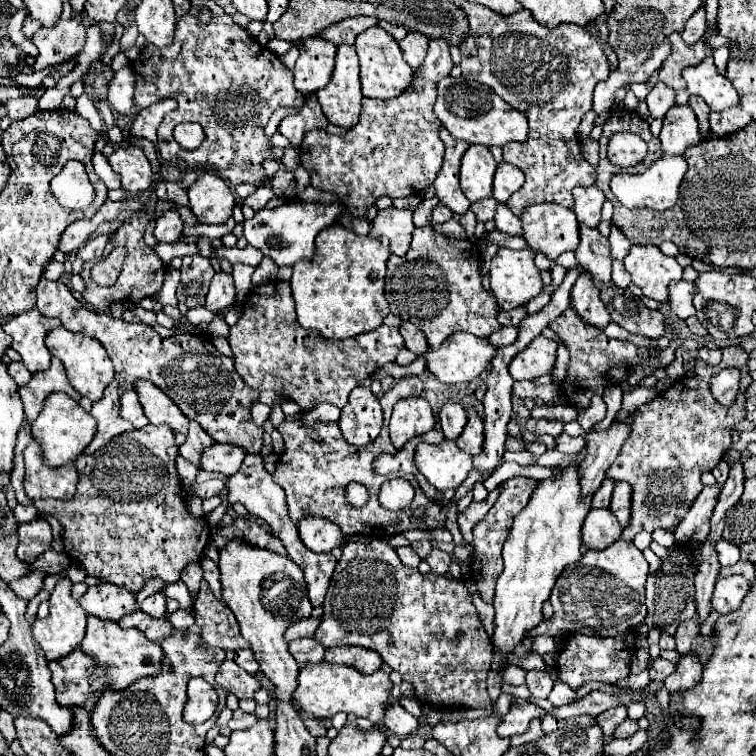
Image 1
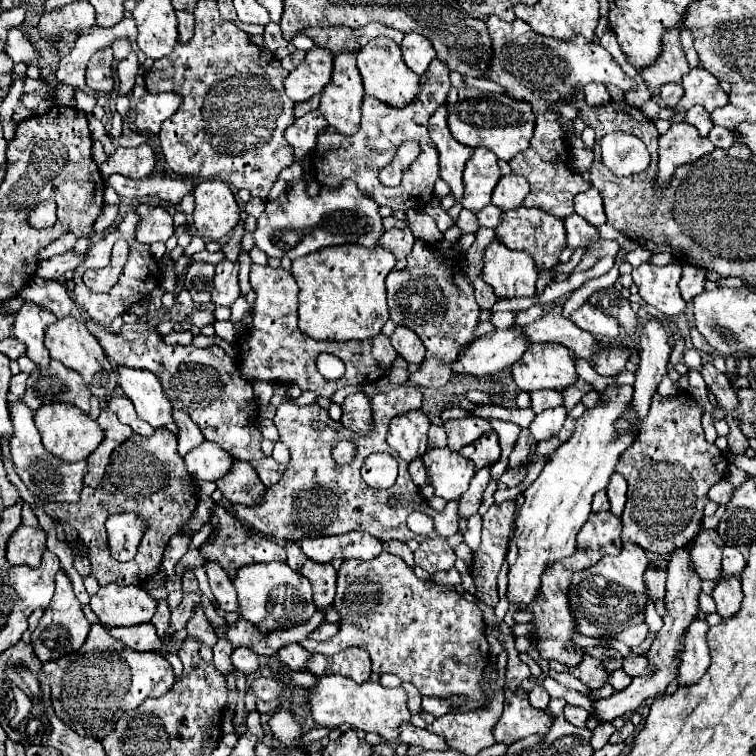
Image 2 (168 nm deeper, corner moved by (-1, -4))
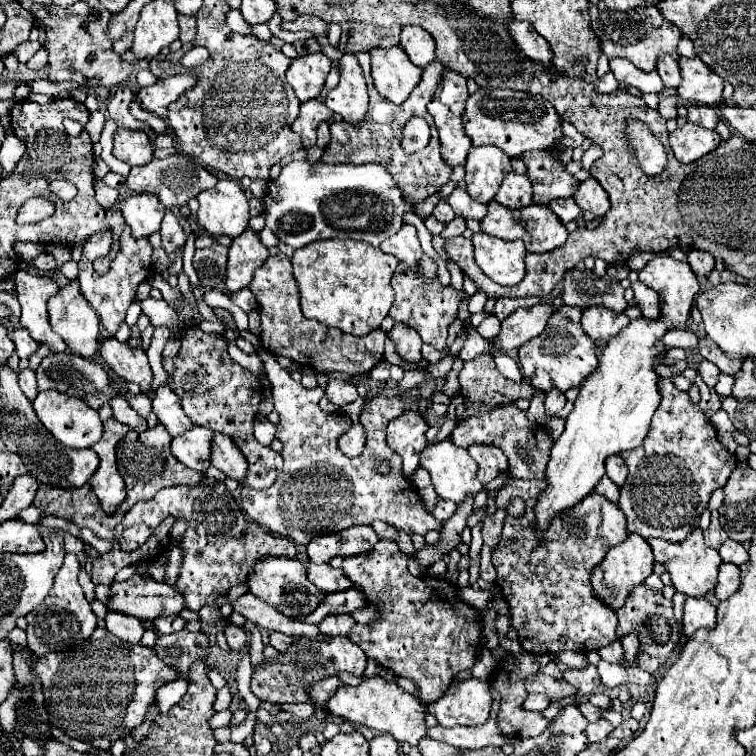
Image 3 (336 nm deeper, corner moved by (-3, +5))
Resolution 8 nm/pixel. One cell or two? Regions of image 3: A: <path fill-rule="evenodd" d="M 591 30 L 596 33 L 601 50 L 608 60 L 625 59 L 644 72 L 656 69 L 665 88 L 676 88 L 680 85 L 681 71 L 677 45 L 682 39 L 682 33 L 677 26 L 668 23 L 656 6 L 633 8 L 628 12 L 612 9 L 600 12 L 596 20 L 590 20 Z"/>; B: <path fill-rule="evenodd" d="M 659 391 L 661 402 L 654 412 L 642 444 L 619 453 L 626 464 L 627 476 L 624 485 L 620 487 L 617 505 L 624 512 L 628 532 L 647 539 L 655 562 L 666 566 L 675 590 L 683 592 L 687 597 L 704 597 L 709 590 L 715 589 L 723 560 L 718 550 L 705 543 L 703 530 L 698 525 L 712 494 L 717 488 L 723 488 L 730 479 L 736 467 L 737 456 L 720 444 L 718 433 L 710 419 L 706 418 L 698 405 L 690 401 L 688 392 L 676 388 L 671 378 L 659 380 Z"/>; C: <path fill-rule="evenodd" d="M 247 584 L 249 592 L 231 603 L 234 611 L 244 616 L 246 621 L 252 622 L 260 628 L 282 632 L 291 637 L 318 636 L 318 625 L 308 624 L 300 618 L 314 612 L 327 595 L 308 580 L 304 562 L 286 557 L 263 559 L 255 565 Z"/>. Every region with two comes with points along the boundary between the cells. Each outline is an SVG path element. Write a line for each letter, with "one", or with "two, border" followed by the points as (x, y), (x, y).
A: two, border (678, 59), (670, 53), (661, 52), (657, 56), (655, 68)
B: two, border (698, 527), (683, 539), (676, 541), (668, 541), (657, 537), (647, 539)
C: two, border (249, 592), (285, 615), (299, 618)

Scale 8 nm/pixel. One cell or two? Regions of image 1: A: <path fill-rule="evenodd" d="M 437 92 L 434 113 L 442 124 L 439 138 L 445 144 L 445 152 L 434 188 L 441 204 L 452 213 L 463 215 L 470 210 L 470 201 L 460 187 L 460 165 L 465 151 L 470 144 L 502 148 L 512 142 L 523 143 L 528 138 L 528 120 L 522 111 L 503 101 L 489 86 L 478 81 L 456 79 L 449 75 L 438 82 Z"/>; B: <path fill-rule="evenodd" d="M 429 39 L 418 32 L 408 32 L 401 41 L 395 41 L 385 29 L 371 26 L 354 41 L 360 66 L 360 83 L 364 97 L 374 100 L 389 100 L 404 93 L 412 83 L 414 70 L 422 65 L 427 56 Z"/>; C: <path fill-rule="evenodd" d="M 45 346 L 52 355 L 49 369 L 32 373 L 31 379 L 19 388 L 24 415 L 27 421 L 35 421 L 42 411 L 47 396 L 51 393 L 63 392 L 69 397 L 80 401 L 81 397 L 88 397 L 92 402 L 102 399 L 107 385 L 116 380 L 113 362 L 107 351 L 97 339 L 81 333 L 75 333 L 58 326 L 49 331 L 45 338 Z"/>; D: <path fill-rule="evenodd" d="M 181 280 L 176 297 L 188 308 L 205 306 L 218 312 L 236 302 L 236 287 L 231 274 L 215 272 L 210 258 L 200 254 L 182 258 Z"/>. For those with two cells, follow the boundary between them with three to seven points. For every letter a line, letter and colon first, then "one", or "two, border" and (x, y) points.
A: two, border (442, 128), (455, 138), (466, 140), (470, 143)
B: two, border (398, 42), (403, 60), (413, 70)
C: two, border (52, 356), (55, 356), (64, 366), (66, 377), (81, 396)
D: two, border (216, 272), (212, 276), (207, 289), (205, 305)

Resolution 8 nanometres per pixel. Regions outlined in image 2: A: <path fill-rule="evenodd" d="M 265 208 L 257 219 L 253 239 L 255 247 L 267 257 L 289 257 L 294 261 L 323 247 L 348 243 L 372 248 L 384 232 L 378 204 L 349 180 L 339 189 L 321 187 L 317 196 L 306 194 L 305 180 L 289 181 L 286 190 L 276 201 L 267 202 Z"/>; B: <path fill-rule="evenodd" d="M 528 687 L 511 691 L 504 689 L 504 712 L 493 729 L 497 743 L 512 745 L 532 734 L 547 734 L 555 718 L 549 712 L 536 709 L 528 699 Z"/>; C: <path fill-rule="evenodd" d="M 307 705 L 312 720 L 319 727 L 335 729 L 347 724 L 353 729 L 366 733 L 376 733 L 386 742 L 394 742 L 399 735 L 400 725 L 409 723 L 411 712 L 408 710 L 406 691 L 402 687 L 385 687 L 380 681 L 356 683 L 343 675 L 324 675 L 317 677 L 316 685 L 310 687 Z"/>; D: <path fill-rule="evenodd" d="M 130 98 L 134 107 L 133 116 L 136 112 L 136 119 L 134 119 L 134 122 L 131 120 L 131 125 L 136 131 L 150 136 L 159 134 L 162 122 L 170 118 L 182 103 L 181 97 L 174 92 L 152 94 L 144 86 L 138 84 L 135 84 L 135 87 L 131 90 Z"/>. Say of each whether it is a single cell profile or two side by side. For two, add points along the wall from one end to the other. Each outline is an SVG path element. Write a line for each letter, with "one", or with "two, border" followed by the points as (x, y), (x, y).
A: one
B: one
C: one
D: one

